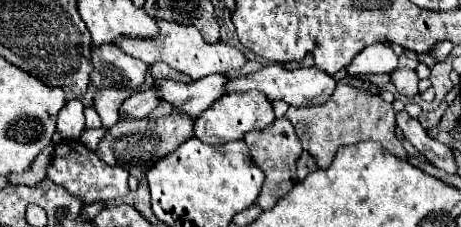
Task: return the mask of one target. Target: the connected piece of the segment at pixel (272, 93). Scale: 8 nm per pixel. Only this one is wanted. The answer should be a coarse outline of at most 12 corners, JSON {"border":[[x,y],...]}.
{"border":[[265,66],[227,92],[259,90],[291,106],[319,106],[337,80],[315,66]]}

